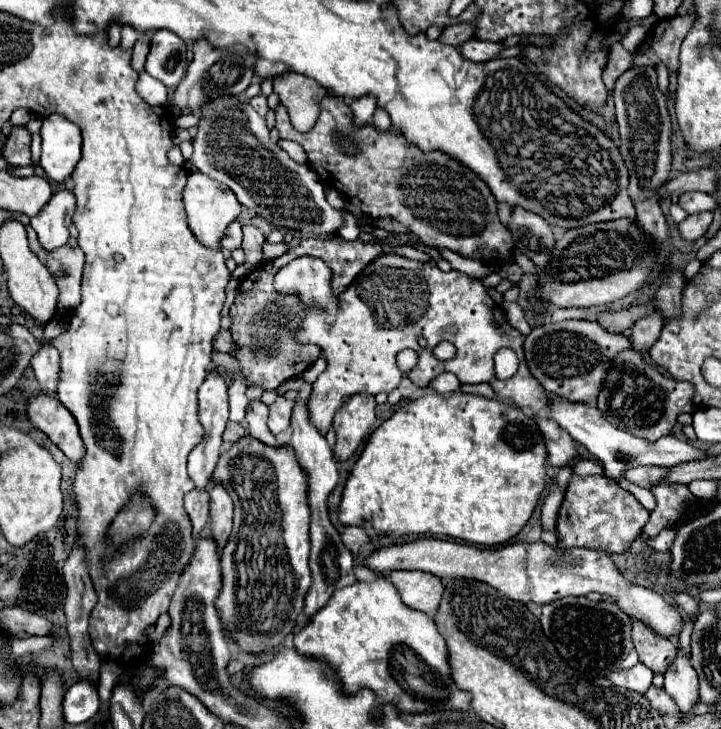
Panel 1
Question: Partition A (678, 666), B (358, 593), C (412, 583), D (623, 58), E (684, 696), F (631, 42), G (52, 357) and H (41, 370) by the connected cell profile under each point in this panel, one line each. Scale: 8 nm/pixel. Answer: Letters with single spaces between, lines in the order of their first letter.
A E
B
C
D
F
G H

